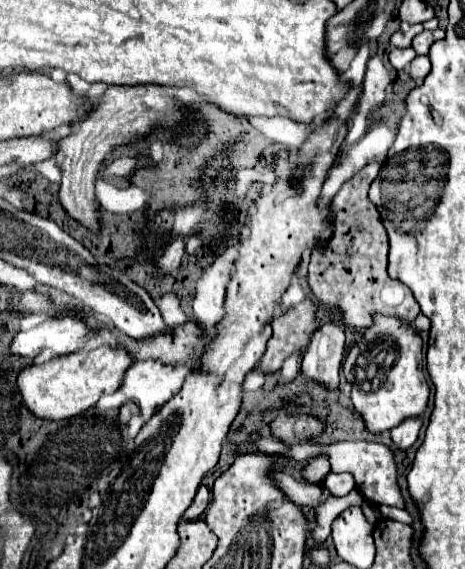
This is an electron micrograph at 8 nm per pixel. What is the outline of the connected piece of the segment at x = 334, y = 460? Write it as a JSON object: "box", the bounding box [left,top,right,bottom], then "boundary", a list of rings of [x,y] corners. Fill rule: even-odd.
{"box":[328,442,404,508],"boundary":[[[336,442],[330,444],[328,448],[328,460],[332,464],[332,472],[348,472],[354,476],[356,488],[358,492],[364,496],[364,500],[372,506],[396,506],[396,508],[404,508],[404,500],[398,488],[398,480],[396,480],[396,460],[394,460],[394,452],[378,442]]]}

